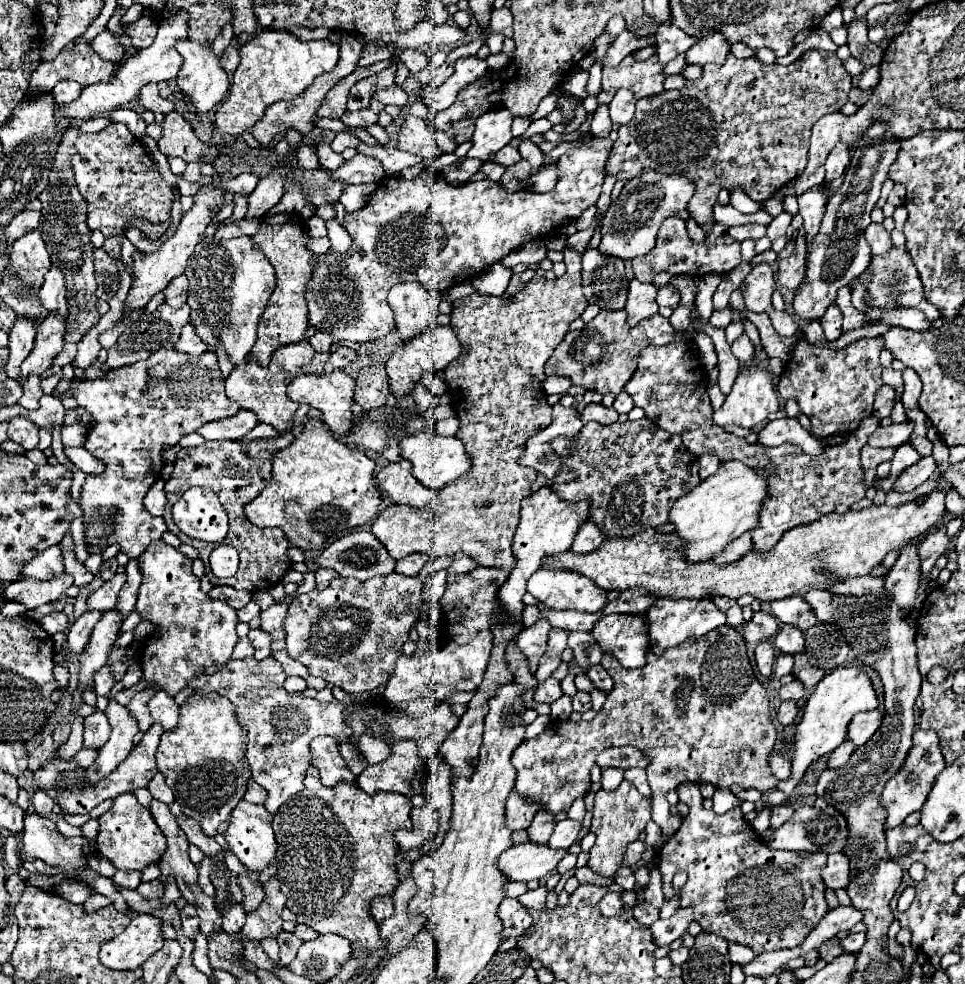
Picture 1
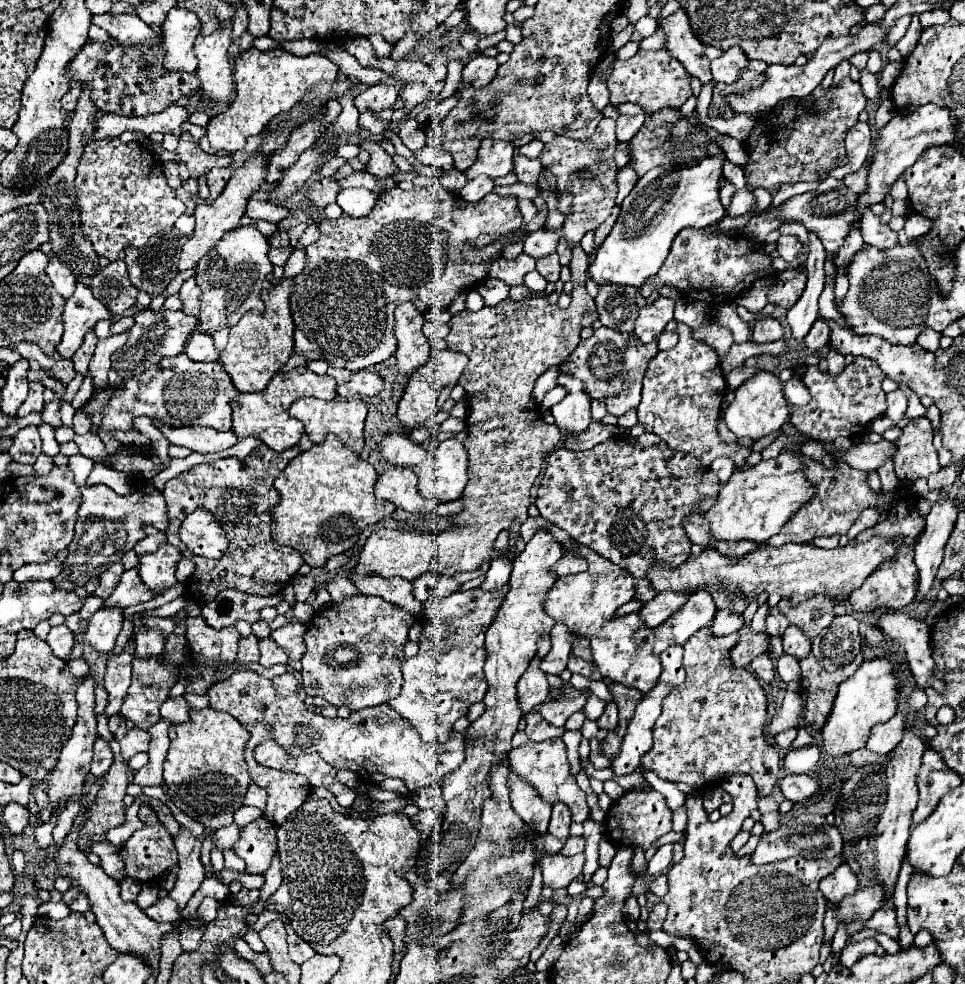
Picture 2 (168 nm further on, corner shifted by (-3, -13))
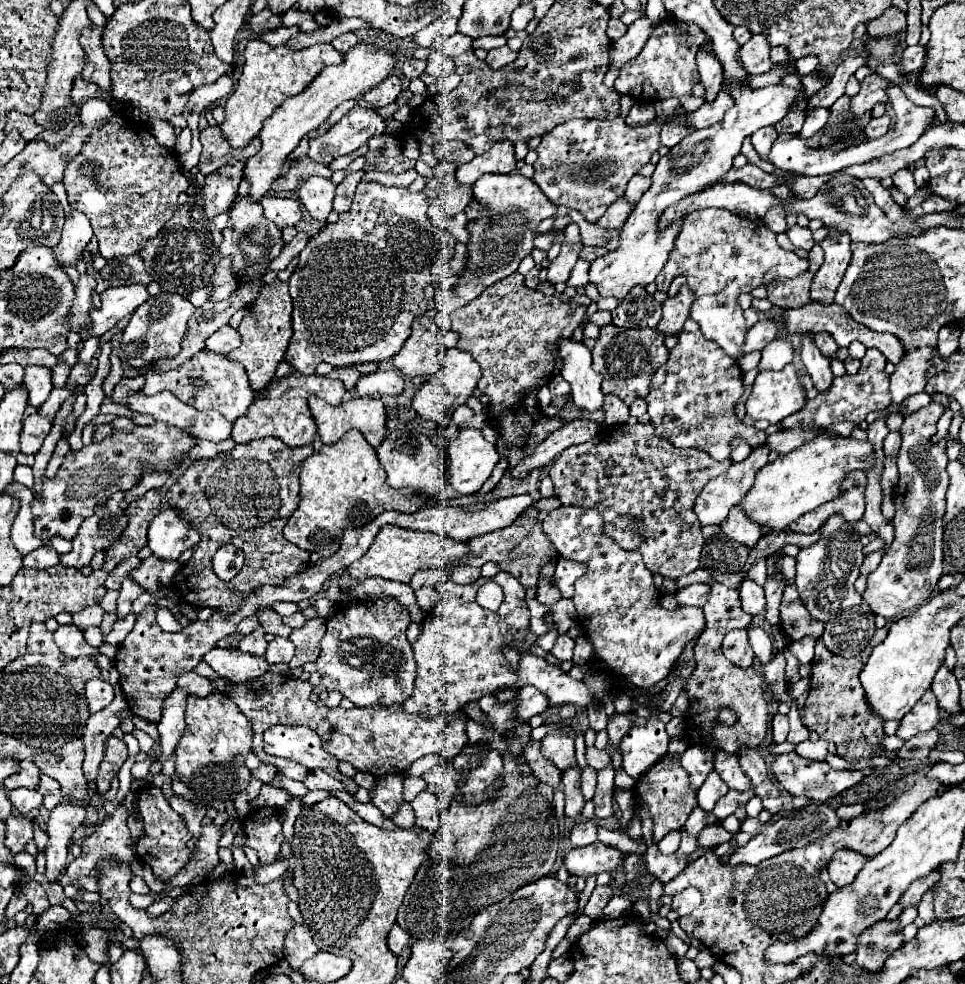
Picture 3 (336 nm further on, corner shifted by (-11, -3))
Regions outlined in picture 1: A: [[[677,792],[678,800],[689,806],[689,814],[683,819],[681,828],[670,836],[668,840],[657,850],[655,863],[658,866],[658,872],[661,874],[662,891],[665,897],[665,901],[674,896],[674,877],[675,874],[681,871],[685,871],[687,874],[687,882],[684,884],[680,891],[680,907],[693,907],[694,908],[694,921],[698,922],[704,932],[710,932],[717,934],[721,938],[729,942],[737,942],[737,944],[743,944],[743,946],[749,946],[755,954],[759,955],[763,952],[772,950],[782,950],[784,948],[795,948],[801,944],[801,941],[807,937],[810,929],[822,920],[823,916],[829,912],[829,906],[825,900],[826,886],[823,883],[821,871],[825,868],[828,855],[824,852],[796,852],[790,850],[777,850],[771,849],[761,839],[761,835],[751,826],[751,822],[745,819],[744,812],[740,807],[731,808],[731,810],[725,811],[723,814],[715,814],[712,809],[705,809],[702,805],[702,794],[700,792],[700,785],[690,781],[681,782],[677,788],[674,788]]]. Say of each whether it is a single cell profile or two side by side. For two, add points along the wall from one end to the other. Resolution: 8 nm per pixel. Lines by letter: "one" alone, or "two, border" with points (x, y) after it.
A: one

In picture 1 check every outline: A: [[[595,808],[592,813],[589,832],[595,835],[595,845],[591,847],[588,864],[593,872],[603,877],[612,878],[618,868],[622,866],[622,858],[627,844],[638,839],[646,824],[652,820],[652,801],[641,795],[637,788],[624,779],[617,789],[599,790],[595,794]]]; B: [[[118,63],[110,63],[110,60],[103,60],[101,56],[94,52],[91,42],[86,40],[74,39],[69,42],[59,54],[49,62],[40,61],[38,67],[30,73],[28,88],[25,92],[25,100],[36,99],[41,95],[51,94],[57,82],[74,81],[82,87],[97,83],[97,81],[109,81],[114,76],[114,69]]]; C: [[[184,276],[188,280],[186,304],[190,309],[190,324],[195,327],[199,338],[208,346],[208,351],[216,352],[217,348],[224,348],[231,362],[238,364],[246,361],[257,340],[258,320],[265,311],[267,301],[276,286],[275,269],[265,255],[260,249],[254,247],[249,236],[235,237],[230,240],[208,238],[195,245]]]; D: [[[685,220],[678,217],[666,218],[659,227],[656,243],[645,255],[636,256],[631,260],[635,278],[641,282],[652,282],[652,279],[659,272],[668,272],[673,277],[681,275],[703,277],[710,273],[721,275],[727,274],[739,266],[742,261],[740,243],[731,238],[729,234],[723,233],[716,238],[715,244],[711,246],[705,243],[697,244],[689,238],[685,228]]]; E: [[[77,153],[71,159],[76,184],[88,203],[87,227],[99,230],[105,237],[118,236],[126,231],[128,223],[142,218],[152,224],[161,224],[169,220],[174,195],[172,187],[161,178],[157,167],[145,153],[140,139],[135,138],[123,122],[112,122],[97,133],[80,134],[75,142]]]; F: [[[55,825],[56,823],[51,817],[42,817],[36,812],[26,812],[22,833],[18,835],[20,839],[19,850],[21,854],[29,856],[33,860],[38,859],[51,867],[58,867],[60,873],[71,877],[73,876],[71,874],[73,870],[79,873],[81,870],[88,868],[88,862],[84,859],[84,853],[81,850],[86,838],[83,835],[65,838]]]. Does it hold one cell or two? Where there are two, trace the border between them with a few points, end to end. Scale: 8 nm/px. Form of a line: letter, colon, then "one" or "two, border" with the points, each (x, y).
A: one
B: one
C: one
D: one
E: one
F: one

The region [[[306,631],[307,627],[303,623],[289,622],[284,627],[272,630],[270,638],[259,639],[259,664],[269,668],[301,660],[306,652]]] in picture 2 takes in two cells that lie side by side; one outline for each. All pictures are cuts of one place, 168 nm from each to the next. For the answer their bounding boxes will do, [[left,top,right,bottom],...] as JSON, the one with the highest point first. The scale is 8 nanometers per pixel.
[[269,622,307,661],[259,639,289,667]]

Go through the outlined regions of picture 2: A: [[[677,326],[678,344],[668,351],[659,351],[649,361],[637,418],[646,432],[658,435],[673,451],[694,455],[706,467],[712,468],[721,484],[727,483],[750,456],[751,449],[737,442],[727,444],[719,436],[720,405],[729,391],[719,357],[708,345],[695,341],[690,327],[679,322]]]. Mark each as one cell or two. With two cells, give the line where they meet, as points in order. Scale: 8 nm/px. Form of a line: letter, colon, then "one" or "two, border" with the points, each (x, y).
A: two, border (710, 466), (718, 456), (726, 455), (732, 459), (738, 468)

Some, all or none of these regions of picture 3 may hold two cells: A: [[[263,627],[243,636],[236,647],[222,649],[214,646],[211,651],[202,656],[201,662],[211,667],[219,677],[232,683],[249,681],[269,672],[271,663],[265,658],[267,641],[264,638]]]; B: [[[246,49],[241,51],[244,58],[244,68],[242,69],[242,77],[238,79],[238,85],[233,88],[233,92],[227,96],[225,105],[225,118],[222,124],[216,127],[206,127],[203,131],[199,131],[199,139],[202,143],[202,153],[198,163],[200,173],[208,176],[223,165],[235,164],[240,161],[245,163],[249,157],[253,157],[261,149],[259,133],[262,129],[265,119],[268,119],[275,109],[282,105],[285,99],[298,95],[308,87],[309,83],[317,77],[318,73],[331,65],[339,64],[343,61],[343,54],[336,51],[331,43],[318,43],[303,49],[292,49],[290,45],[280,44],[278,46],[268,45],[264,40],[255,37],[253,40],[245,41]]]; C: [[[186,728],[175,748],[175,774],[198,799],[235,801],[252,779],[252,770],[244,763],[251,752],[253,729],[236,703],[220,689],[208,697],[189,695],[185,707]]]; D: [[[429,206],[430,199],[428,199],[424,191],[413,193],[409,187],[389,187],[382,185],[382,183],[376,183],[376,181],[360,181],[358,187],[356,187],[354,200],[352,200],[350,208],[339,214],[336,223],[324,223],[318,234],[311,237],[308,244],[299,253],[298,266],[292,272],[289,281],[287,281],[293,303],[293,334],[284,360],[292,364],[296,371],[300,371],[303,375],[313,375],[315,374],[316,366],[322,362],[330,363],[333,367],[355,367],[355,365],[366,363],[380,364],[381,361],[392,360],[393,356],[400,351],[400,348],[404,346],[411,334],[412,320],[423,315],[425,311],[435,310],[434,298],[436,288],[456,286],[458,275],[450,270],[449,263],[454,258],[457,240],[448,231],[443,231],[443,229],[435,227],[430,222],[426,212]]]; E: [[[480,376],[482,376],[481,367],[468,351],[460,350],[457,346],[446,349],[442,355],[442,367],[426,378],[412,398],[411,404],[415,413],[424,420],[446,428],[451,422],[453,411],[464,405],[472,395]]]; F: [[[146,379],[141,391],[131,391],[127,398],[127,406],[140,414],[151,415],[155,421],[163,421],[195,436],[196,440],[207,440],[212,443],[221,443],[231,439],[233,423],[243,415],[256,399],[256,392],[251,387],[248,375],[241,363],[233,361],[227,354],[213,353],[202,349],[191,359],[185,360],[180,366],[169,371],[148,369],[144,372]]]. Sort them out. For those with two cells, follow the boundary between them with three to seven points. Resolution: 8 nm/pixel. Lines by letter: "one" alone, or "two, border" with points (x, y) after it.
A: two, border (236, 647), (252, 654), (264, 656)
B: two, border (219, 126), (226, 141), (234, 148), (240, 148), (257, 137)
C: one
D: one
E: one
F: two, border (140, 392), (151, 395), (160, 390), (168, 390), (195, 408), (219, 412), (232, 423)

